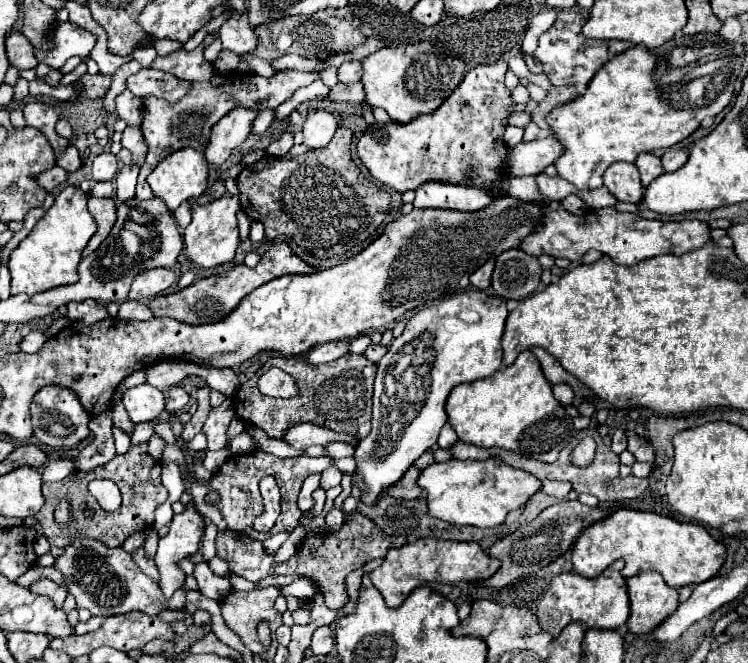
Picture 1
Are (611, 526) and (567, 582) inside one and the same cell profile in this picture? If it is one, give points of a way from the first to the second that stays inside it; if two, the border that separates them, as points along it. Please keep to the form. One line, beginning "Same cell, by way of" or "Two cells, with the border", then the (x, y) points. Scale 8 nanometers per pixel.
Two cells, with the border (574, 571), (579, 576), (594, 578), (604, 571), (608, 565), (614, 563), (614, 561), (624, 560), (625, 567), (622, 569), (622, 575), (626, 578)

